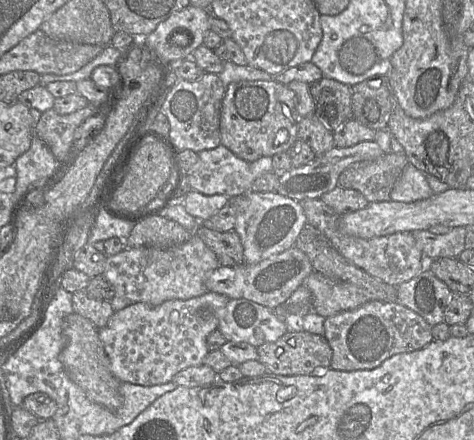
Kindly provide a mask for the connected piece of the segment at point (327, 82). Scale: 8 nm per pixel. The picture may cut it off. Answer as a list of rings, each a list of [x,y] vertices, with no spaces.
[[[323,77],[310,84],[316,117],[331,131],[339,129],[352,119],[351,87],[331,78]]]

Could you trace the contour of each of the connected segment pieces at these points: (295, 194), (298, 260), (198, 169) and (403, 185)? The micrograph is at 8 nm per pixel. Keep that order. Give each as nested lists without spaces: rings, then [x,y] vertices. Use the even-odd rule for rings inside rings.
[[[375,141],[358,143],[347,148],[333,147],[316,157],[308,164],[291,169],[279,174],[279,187],[277,193],[292,198],[296,201],[317,199],[323,194],[337,187],[339,175],[351,164],[364,160],[375,159],[384,153]]]
[[[292,246],[254,265],[220,266],[207,276],[205,285],[208,291],[225,295],[229,299],[244,298],[273,310],[281,310],[292,293],[302,286],[305,278],[313,271],[307,255]]]
[[[220,144],[214,149],[203,150],[198,153],[198,162],[187,174],[187,180],[192,190],[204,195],[243,196],[251,191],[251,186],[258,176],[272,170],[272,157],[261,157],[249,162],[237,157],[227,147]]]
[[[408,164],[392,189],[390,200],[409,203],[427,199],[433,194],[426,175],[413,165]]]

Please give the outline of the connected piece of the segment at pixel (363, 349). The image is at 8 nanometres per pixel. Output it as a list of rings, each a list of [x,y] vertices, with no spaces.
[[[371,300],[360,307],[325,318],[324,335],[332,349],[333,370],[368,370],[389,357],[422,349],[434,341],[431,326],[418,314],[397,302]]]

